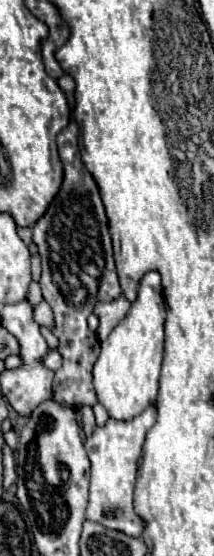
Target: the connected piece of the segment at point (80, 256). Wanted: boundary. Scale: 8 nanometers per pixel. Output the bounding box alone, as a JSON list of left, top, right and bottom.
[34,120,122,410]

